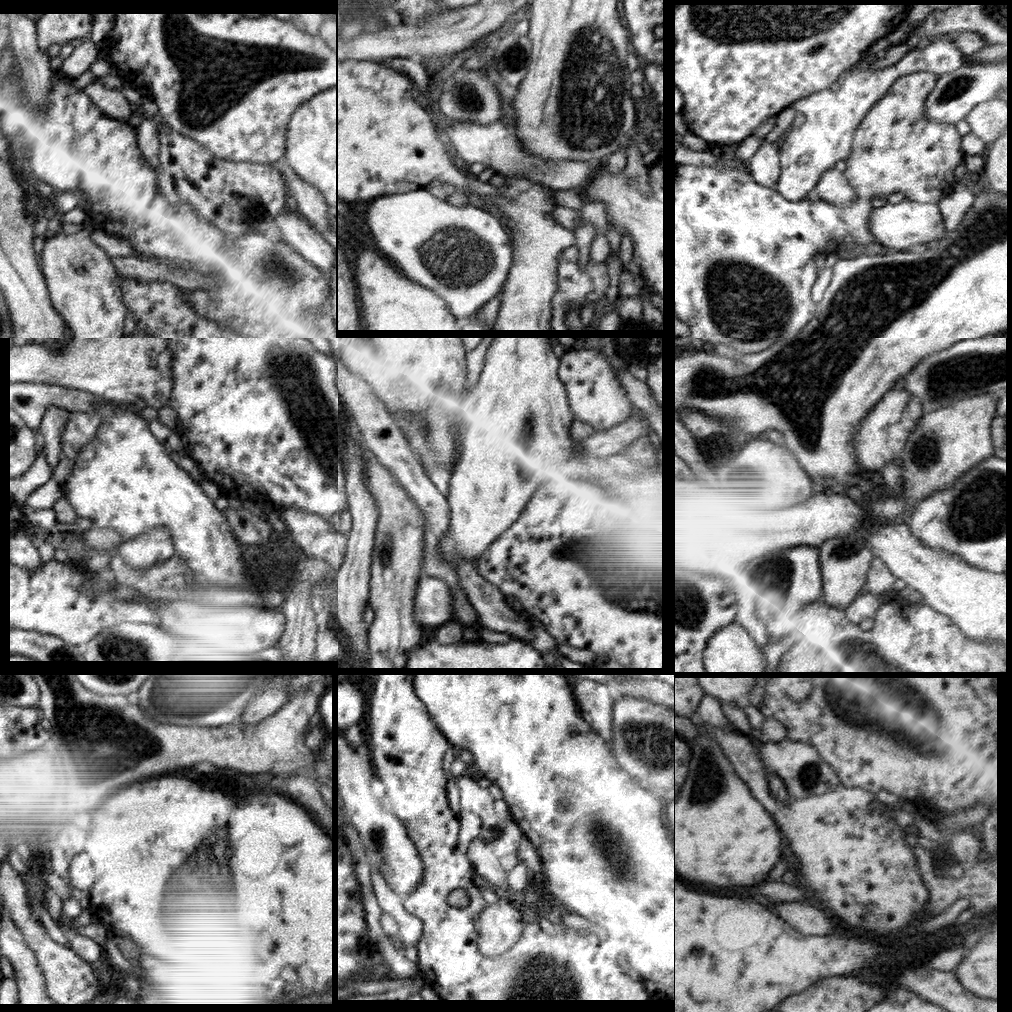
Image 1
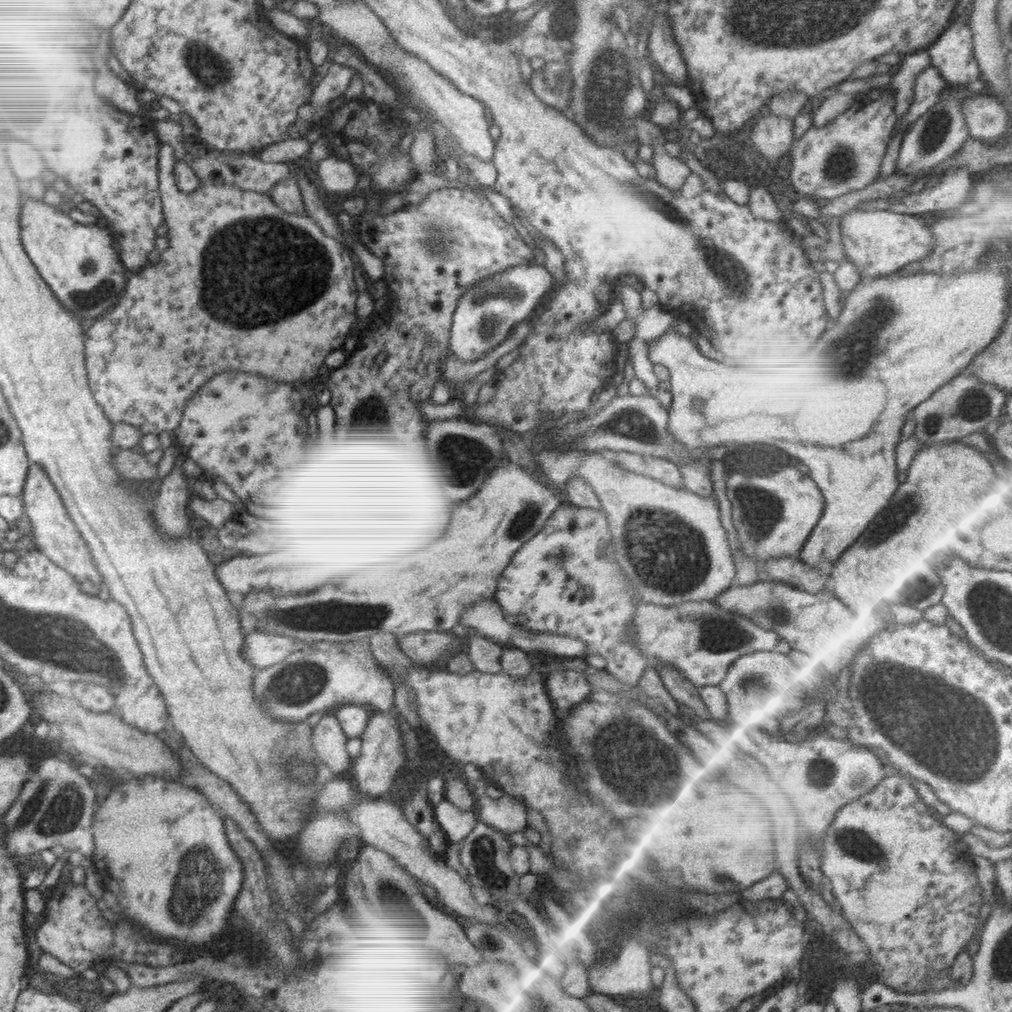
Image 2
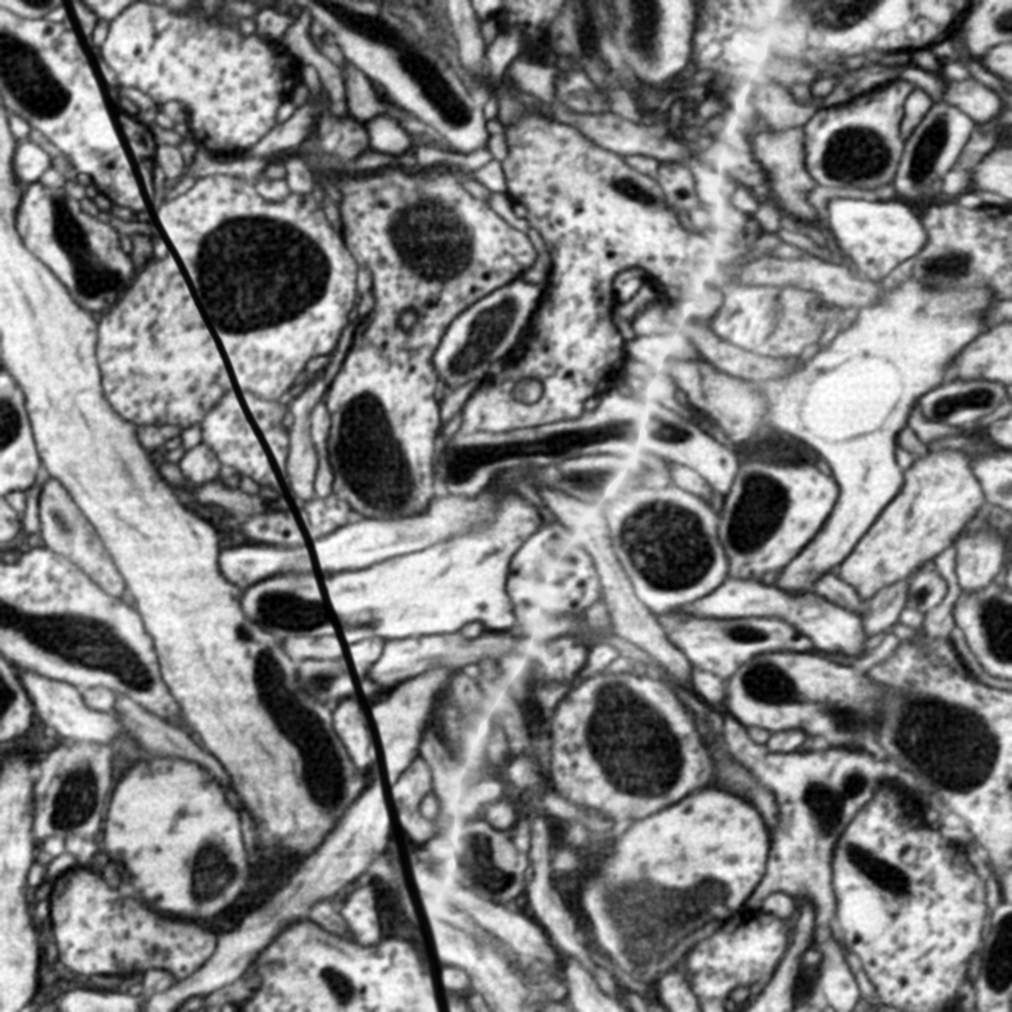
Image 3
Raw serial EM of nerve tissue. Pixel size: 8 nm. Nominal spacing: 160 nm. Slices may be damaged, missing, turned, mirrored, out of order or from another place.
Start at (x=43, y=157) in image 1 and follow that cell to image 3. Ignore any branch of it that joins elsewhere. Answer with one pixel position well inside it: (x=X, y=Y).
(x=31, y=163)

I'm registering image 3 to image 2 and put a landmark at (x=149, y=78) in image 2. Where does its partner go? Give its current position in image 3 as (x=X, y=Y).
(x=139, y=82)

